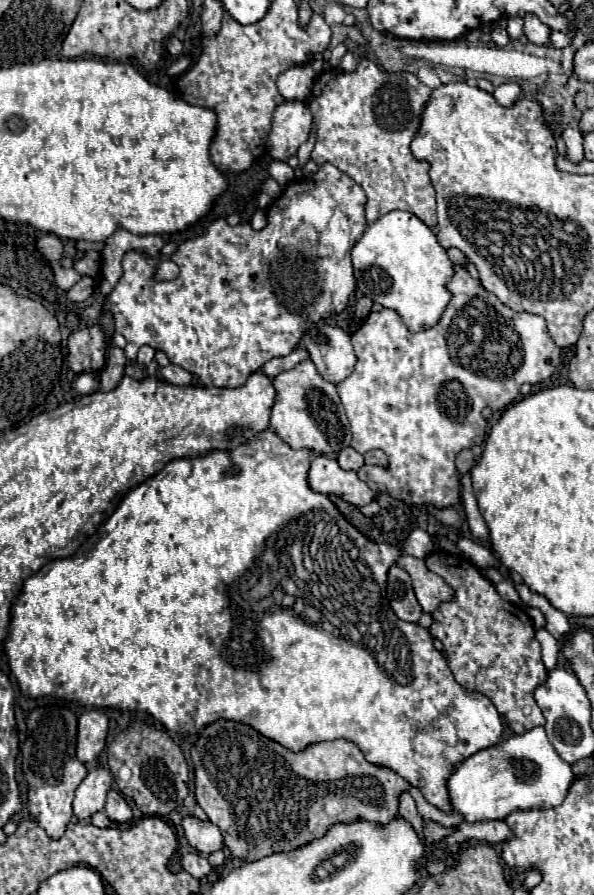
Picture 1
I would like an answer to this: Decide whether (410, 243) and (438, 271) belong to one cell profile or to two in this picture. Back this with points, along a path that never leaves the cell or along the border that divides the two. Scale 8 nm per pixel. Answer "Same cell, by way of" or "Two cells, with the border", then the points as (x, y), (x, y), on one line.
Same cell, by way of (423, 262)

